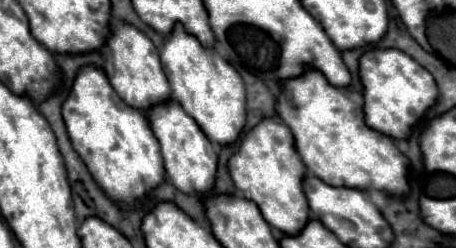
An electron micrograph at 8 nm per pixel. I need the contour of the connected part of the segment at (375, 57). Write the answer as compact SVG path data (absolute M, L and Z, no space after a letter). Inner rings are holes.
M369 50L359 62L361 82L365 86L365 120L369 128L383 132L389 138L405 140L419 118L437 102L439 90L431 72L417 64L401 50Z

